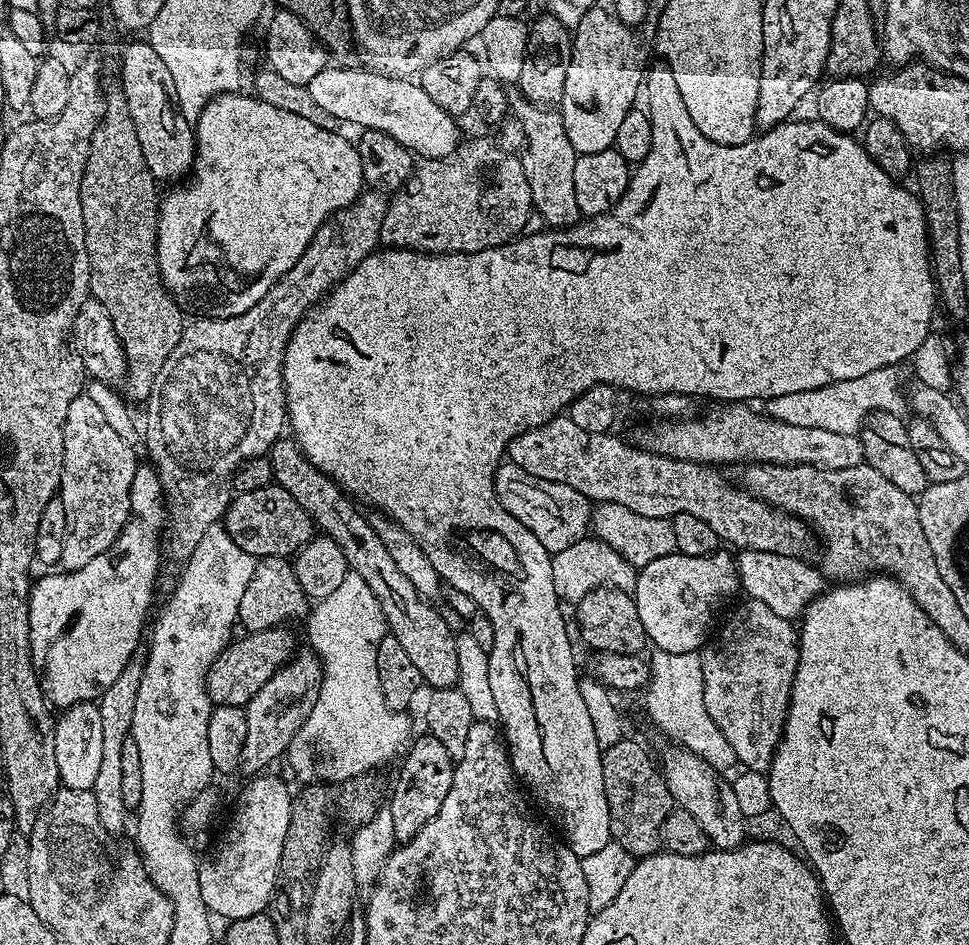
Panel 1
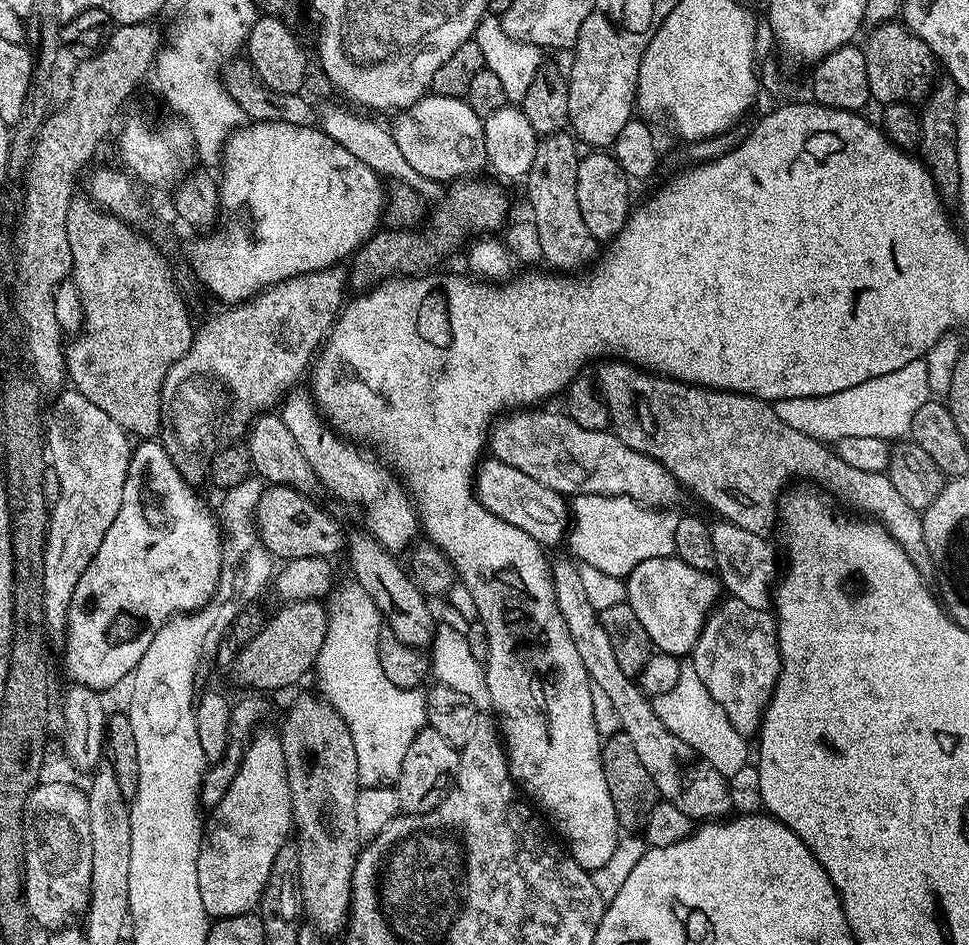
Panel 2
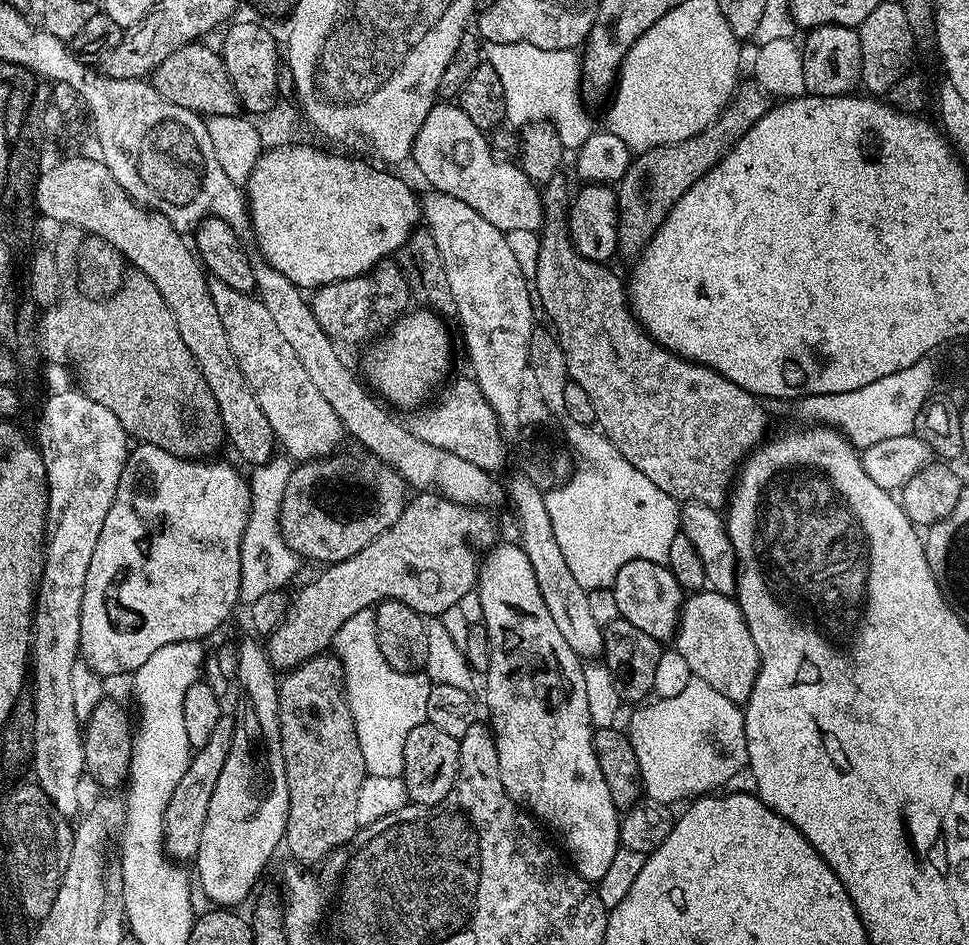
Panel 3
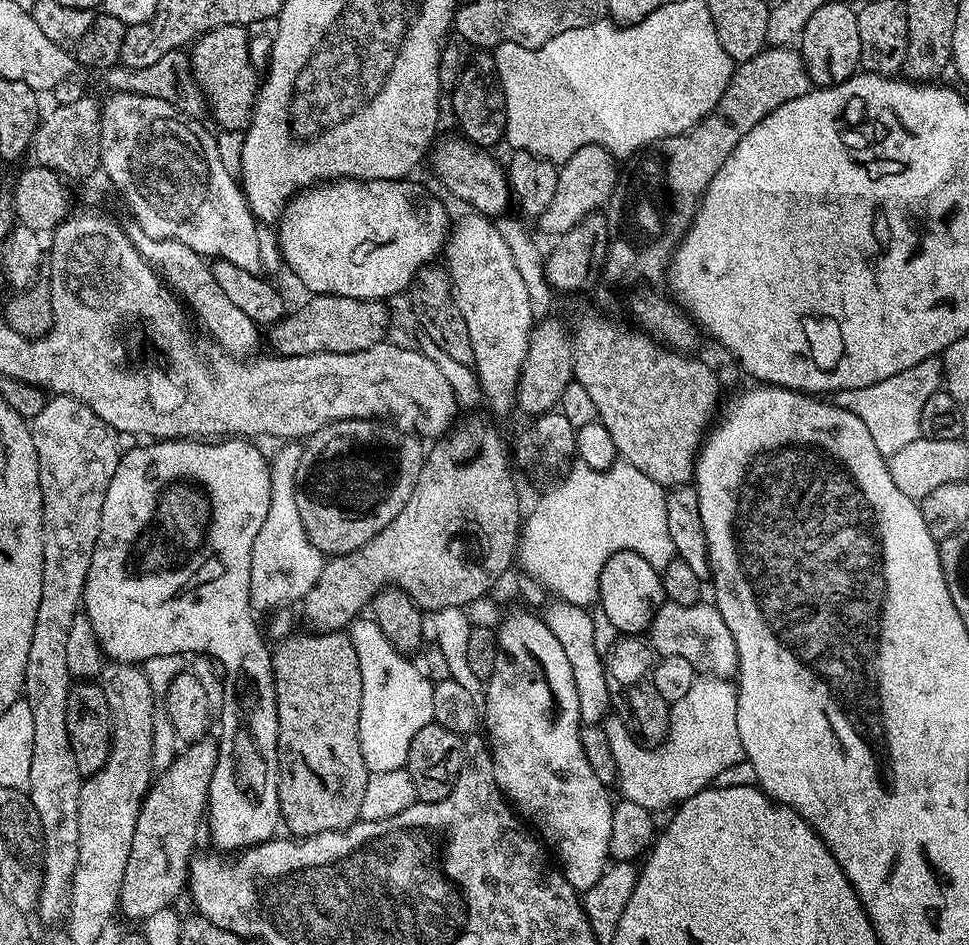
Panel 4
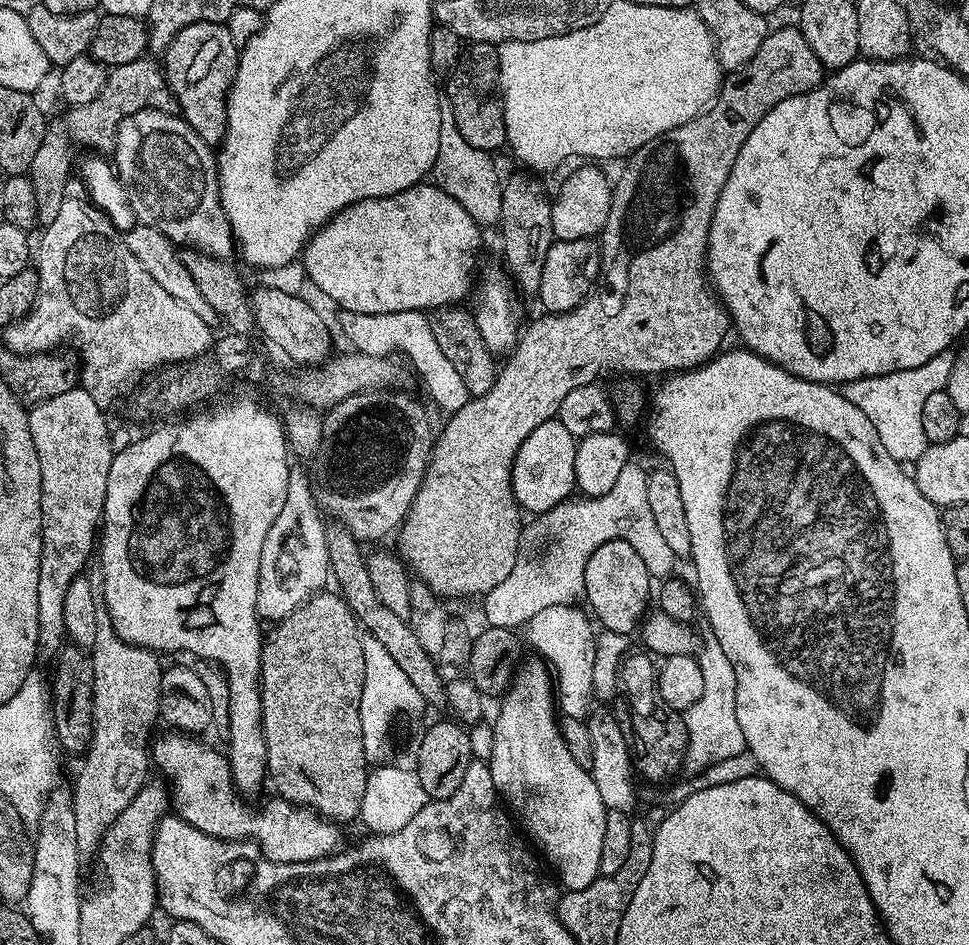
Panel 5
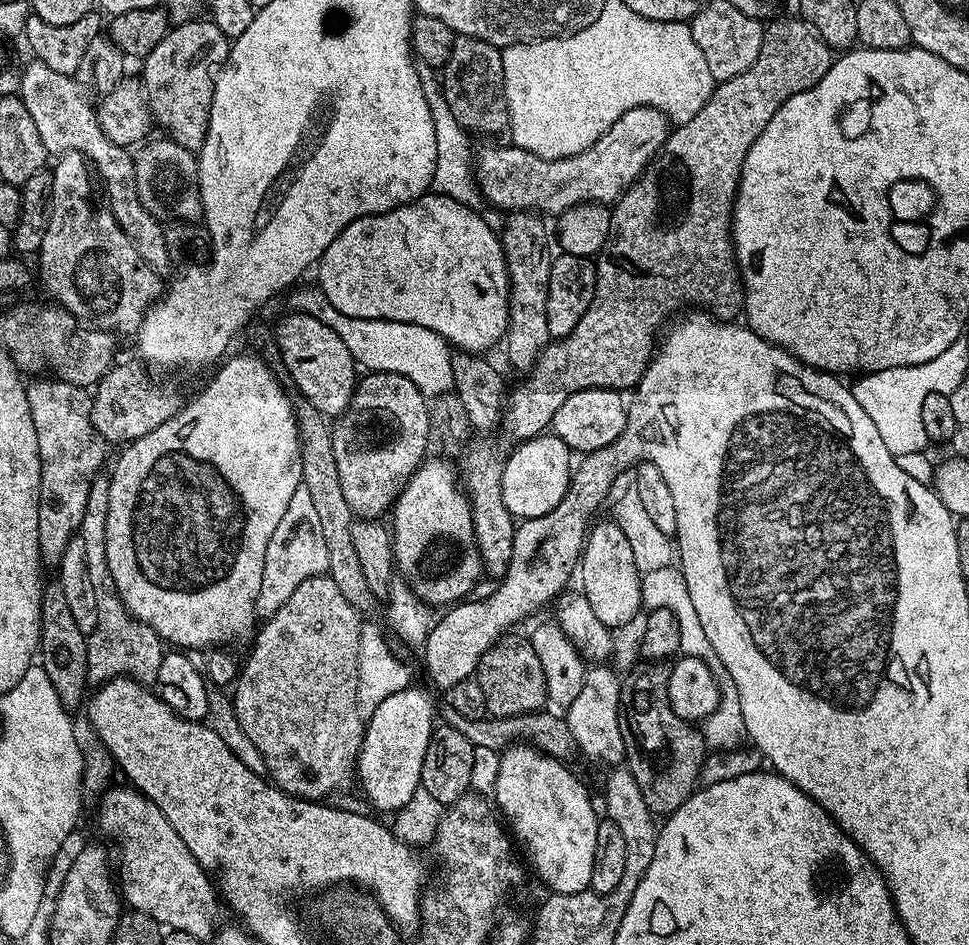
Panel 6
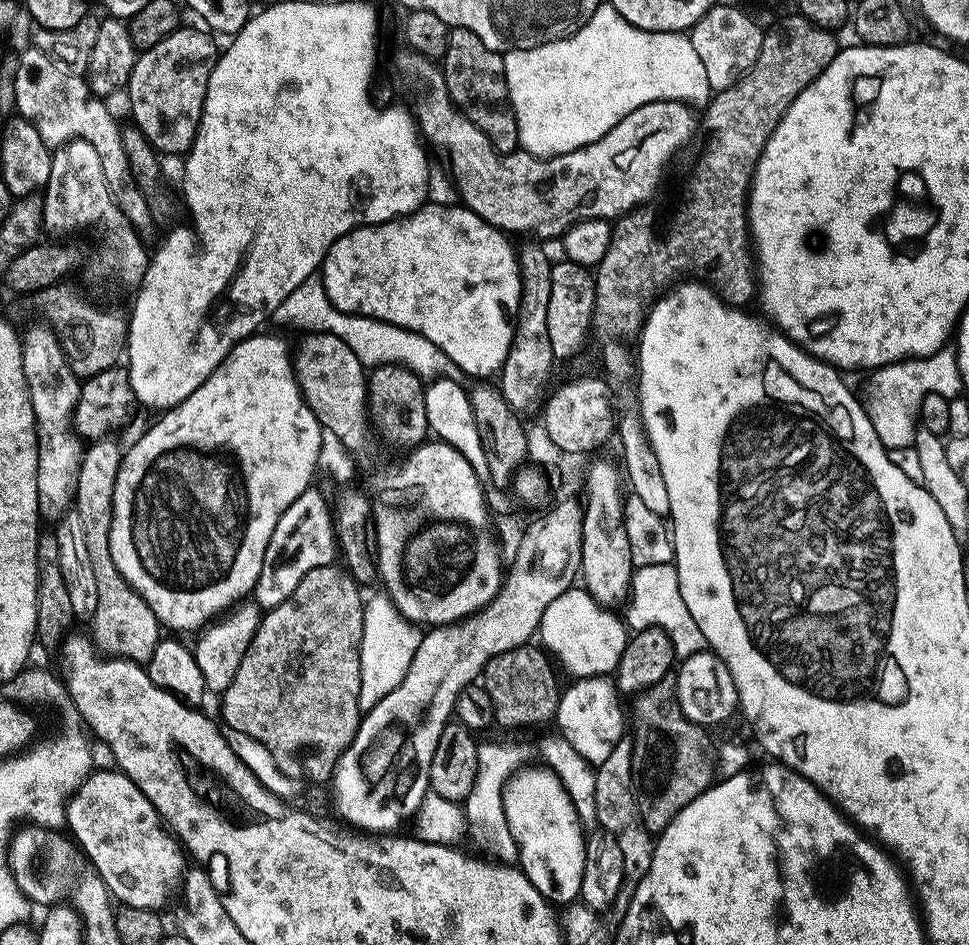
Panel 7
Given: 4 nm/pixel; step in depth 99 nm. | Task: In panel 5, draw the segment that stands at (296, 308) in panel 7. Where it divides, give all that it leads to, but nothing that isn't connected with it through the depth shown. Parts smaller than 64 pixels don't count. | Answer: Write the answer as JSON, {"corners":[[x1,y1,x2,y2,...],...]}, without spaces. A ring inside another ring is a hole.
{"corners":[[341,309,337,315,339,326,355,351,370,357,391,357,398,352,410,358,435,404,442,408,444,413,457,412,470,399,462,378,458,378,454,366,439,349,432,321,425,311,395,311,394,314,376,315,358,314,357,311]]}

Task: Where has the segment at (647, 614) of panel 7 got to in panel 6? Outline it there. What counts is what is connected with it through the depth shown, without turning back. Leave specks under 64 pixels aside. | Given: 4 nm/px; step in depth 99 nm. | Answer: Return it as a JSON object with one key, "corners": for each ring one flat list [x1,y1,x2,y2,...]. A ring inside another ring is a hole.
{"corners":[[673,566,643,573,640,585,645,609,665,608,674,614,680,631,680,652,690,658,698,658,706,662,706,666,710,666,710,670,719,678,720,701,714,714,710,714,702,721,705,745,713,752,731,752,732,749,741,747,748,740,748,731,746,718,742,718,742,702,738,694,738,686,734,686,734,678,725,674,722,658,714,654,714,646,710,646,710,638,706,638,706,629,698,619,698,610,694,610,694,601,690,598,686,578,680,573,679,567]]}

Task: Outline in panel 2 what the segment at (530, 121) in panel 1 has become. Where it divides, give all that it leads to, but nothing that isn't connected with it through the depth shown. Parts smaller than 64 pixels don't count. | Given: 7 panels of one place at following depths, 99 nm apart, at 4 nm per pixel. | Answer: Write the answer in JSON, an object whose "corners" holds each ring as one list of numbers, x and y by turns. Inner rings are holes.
{"corners":[[567,131,543,137,526,177,528,204,532,207,530,219,538,228,539,245,542,246,541,261,560,274,571,273,571,268,580,270,591,265,598,252,597,241,593,240,590,230,586,230,586,221,578,206,578,162,581,153,576,152,576,148,576,137]]}

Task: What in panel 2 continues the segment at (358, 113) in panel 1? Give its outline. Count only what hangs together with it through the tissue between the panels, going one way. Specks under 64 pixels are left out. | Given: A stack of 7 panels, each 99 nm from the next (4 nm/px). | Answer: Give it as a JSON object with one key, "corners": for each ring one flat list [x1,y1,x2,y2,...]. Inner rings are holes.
{"corners":[[429,94,397,116,400,117,396,124,391,125,392,136,398,142,398,150,402,150,406,162,410,162,410,166,414,166,422,178,459,182,485,170,487,154,484,121,474,114,474,110,470,110,467,99]]}

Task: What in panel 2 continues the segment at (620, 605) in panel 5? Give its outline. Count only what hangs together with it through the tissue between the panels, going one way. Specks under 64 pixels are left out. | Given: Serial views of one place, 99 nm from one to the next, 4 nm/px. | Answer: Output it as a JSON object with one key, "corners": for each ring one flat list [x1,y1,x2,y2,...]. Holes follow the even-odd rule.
{"corners":[[675,554,666,558,646,558,646,562,638,562,634,570,626,578,626,603,638,614,638,622,650,634,650,642,657,653,665,656,684,658,698,642,702,626,708,620,708,613,716,607,722,596,722,585,712,572,699,572,694,566,686,566]]}

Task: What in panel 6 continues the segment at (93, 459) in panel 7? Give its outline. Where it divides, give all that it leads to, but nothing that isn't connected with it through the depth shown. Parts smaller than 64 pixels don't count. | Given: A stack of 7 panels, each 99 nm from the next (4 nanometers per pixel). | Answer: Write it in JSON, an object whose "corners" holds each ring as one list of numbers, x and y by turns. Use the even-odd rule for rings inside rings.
{"corners":[[104,474,92,481,90,496,86,498,86,512,82,514,78,533,86,549,86,571,90,574,90,586,94,589,94,599,98,605,98,626,94,626,94,630,86,636,88,678,93,685,99,686,116,676,129,676,139,684,152,686,156,683,158,666,162,666,166,644,150,626,129,614,114,586,110,562,106,558,106,514,110,510,108,481,109,477]]}

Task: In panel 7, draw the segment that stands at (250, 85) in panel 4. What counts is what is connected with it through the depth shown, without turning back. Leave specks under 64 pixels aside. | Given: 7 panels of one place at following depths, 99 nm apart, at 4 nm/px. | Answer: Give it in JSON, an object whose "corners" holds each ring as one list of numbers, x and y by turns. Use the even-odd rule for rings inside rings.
{"corners":[[181,26,174,34,162,38,158,46,143,49,134,62,126,89,128,108,132,111,130,120,157,153,169,152,177,157,187,153,200,129,206,86,218,55,213,37,204,32]]}

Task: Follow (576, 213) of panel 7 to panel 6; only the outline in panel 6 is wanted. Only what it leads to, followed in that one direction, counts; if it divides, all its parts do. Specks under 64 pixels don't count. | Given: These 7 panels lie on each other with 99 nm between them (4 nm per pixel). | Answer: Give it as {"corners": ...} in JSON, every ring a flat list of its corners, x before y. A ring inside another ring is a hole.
{"corners":[[635,108,626,110,622,118,598,138,586,150,582,150,577,156,567,156,561,160,547,160,538,154,509,150,504,146,484,146,474,156,475,178,480,187,480,195,485,201,492,203,496,208,505,208,505,213,535,212,548,218,559,218,566,210,570,210,579,204,611,205,619,200,620,196,628,190,644,172,648,161,655,156,656,151,664,145,670,131,670,121,663,112,657,108]]}

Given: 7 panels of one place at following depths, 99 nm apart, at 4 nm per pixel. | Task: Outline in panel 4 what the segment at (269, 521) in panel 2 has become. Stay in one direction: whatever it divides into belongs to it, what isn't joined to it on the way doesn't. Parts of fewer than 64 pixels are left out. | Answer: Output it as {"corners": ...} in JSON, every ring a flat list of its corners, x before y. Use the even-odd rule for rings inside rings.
{"corners":[[384,418,336,420,307,437,296,479,298,514,302,514,302,526,306,526,310,542,325,557,344,556,366,546,374,534,386,530,402,514,402,506,406,506,426,459,425,445,420,444,421,437]]}

